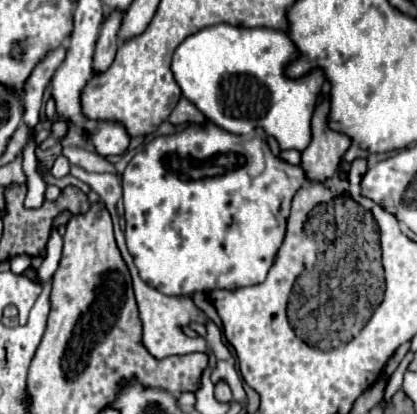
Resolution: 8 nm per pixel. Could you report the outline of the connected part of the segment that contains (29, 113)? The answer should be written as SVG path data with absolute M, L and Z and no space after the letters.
M59 47L53 53L49 53L31 73L31 77L25 83L25 93L23 93L23 121L29 127L35 127L39 121L39 111L43 105L43 93L45 87L49 85L49 81L53 79L55 71L59 69L59 65L65 61L67 55L67 47Z

